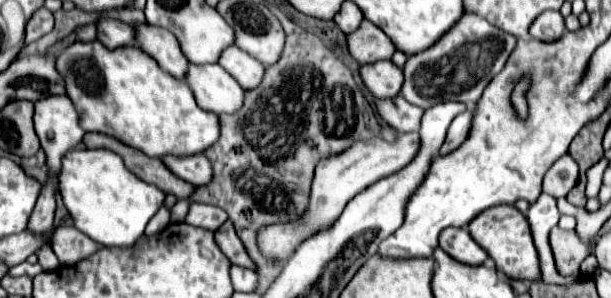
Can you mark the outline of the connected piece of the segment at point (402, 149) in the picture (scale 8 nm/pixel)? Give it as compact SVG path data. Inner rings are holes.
M399 132L393 142L387 142L377 136L377 138L369 138L369 142L355 142L353 146L349 146L349 150L343 150L341 154L331 154L329 158L321 158L321 162L317 162L317 170L315 170L313 184L311 184L309 210L305 210L305 214L301 214L293 222L277 224L277 226L263 226L261 230L257 230L259 252L269 262L285 262L305 238L321 230L327 230L327 226L333 224L341 216L341 210L353 196L357 196L357 192L405 168L415 158L417 148L419 148L419 134Z

